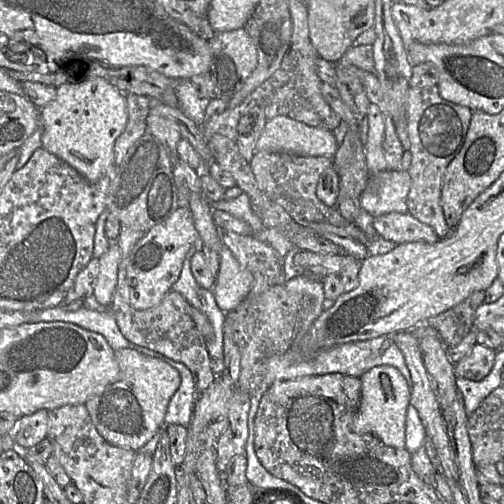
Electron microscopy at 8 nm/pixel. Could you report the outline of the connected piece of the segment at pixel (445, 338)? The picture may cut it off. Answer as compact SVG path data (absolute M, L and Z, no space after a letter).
M484 290L473 292L459 304L427 320L427 326L434 328L446 348L458 344L474 329L476 310L485 301Z

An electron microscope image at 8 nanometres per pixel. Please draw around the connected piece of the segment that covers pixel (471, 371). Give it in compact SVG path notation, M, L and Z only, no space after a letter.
M477 342L462 360L454 364L454 373L456 377L480 381L491 371L495 355L495 350Z

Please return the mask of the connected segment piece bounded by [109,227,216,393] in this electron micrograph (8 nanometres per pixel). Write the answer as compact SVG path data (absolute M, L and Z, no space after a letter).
M121 228L116 243L119 245L121 259L119 263L117 285L109 310L113 314L122 335L130 342L159 352L168 358L185 364L193 374L198 392L205 391L215 380L211 369L211 357L203 335L199 332L191 316L191 305L179 292L170 291L155 307L137 310L127 302L126 266L130 253L143 239L147 231Z

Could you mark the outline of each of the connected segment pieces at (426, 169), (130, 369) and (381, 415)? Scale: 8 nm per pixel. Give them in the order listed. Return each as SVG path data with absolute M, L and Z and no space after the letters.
M437 85L426 88L410 87L407 102L407 134L411 153L408 172L412 179L406 201L408 213L432 227L442 239L452 232L452 228L445 221L441 204L443 177L447 166L463 147L474 111L445 100L440 95Z
M134 349L114 351L120 368L118 380L89 398L85 406L94 426L106 441L122 448L138 450L165 425L167 407L180 386L181 375L170 364Z
M380 365L364 373L360 380L361 400L353 418L352 431L356 434L371 433L390 447L405 448L406 413L410 400L406 379L397 368Z

